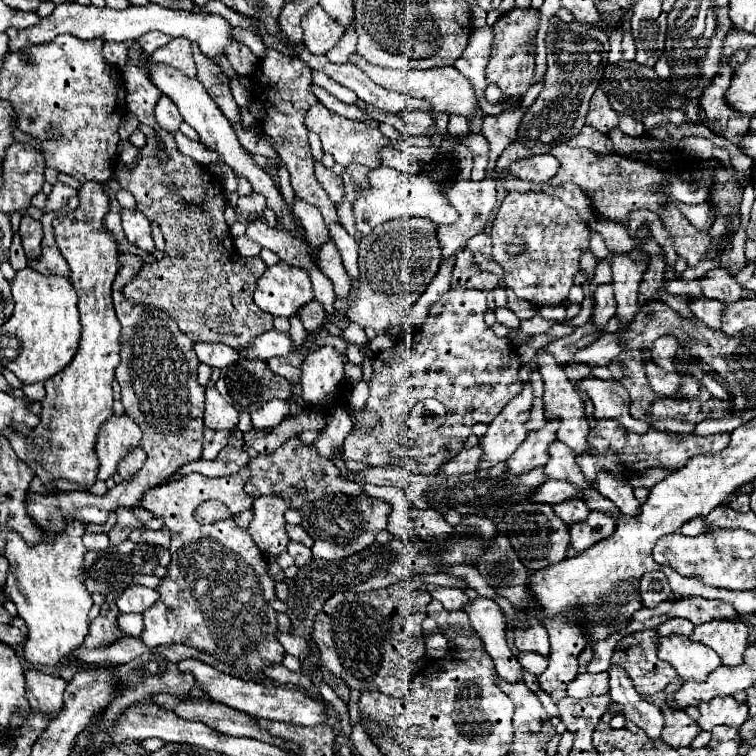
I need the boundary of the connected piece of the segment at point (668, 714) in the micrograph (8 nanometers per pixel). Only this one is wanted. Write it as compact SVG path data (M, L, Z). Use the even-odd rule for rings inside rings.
M664 709L664 731L662 731L662 741L668 743L670 747L678 749L678 747L688 747L692 743L692 739L700 733L698 723L688 717L684 711L672 711L672 709Z

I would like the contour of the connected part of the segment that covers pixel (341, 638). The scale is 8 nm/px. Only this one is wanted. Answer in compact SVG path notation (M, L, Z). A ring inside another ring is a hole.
M434 573L434 575L416 575L414 581L404 587L400 583L394 583L388 589L366 591L366 593L344 591L330 597L314 621L314 641L322 651L322 665L330 669L338 679L342 679L350 689L382 691L384 695L394 695L394 697L406 695L408 683L414 673L414 665L418 659L424 657L420 623L424 621L426 607L432 601L428 591L422 589L426 585L446 585L446 587L462 587L462 589L468 587L466 581L462 579L456 579L446 573Z

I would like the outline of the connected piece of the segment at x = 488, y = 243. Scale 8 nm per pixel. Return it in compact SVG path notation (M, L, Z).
M480 233L476 237L472 237L468 243L466 243L466 249L470 251L480 251L484 255L490 255L490 247L492 247L492 239L488 233Z

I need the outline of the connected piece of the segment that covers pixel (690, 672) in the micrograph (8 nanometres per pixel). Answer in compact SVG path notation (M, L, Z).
M684 635L660 637L658 657L670 663L682 679L704 681L720 665L720 657L710 647Z

